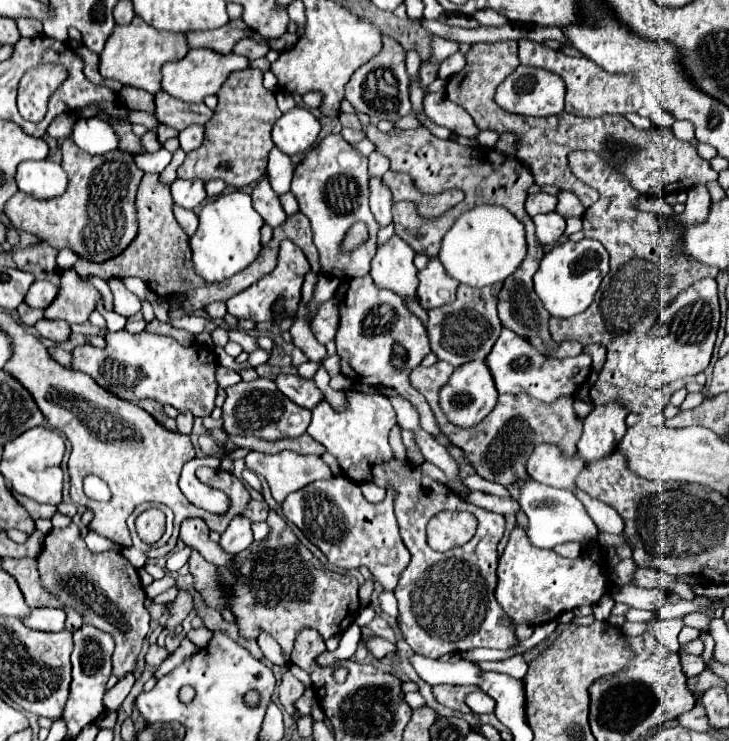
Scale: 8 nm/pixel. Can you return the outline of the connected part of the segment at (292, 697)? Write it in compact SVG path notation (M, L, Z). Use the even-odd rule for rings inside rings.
M285 672L283 678L281 678L281 684L277 686L279 690L279 700L283 704L283 708L291 714L293 720L299 720L299 710L295 708L295 700L301 698L301 694L305 692L305 686L291 674L291 672Z

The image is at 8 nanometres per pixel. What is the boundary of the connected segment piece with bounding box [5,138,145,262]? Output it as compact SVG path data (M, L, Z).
M73 140L61 144L61 166L69 176L69 188L63 196L51 200L33 200L25 192L17 192L5 206L7 218L17 230L31 232L53 248L69 248L89 262L105 262L121 254L137 236L135 194L143 178L133 154L107 152L103 156L85 154Z

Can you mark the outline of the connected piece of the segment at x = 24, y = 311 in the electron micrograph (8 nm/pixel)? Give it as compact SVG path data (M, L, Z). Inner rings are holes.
M21 304L17 308L17 312L19 312L19 318L25 326L35 326L35 322L39 322L43 318L43 310L33 310L27 304Z

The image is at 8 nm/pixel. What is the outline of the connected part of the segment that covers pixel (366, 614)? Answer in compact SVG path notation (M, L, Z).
M365 606L365 608L359 610L359 614L357 614L357 618L355 618L355 624L363 628L363 626L367 626L369 622L373 622L375 616L377 616L377 614L375 614L375 608L373 608L373 606Z

